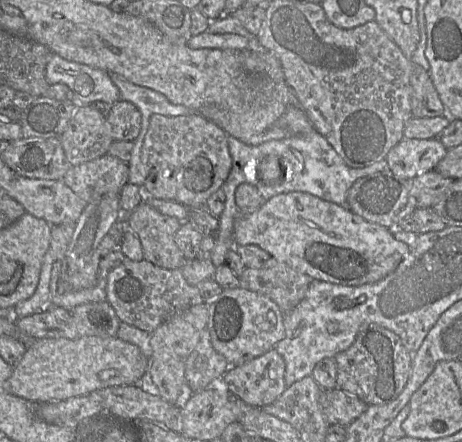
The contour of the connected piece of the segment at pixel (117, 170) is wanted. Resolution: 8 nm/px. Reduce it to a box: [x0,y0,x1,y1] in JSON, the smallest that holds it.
[63,154,128,203]

